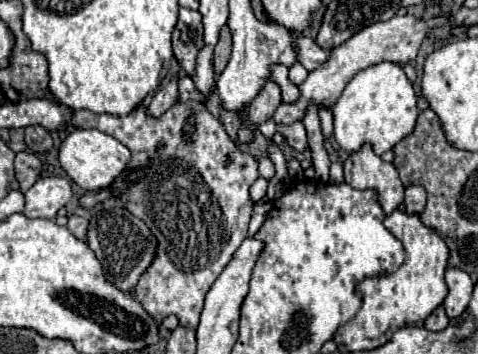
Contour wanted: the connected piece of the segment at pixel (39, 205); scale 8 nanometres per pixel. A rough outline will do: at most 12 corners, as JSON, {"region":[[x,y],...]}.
{"region":[[40,177],[26,191],[26,217],[54,219],[72,197],[64,177]]}

